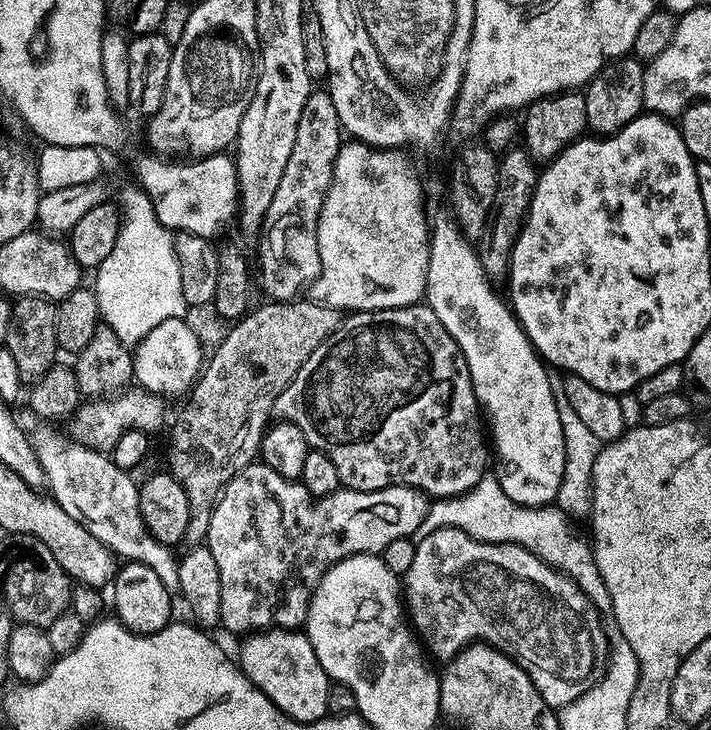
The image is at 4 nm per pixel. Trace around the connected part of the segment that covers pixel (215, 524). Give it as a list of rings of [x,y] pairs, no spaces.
[[[253,462],[245,466],[224,488],[220,500],[214,506],[214,514],[210,514],[210,530],[206,546],[210,554],[214,554],[214,562],[218,565],[218,578],[222,582],[222,610],[220,611],[220,624],[228,627],[232,632],[239,634],[251,634],[257,630],[267,630],[270,628],[291,628],[299,629],[308,619],[308,603],[312,600],[312,592],[318,586],[318,582],[328,572],[331,565],[337,564],[339,560],[344,560],[348,556],[357,556],[358,554],[383,553],[394,538],[403,536],[411,537],[419,533],[422,522],[426,518],[430,507],[430,500],[419,488],[410,488],[401,486],[398,488],[383,488],[377,492],[354,492],[351,490],[341,490],[331,492],[328,496],[314,497],[304,489],[304,485],[299,482],[293,482],[275,473],[270,466],[263,462]]]

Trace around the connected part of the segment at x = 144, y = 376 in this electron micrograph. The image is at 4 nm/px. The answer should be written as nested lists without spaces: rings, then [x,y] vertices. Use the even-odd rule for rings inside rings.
[[[170,318],[166,322],[158,322],[158,326],[154,326],[154,330],[134,346],[132,375],[135,383],[145,391],[169,398],[174,392],[187,393],[195,384],[205,363],[206,352],[200,349],[195,330],[186,321],[184,318]]]

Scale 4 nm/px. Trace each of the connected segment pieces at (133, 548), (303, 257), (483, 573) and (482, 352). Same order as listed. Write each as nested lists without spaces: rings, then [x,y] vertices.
[[[40,427],[44,428],[31,429],[30,439],[32,449],[38,454],[38,462],[48,479],[46,488],[52,499],[58,502],[58,506],[62,506],[62,510],[66,510],[66,514],[70,514],[70,518],[74,518],[74,522],[86,526],[86,530],[90,530],[90,534],[94,534],[94,538],[98,538],[98,542],[106,545],[117,557],[123,558],[125,556],[123,558],[125,561],[150,566],[150,570],[154,570],[154,574],[158,574],[158,578],[162,578],[162,586],[166,586],[168,592],[179,593],[178,570],[180,566],[177,553],[172,553],[175,551],[169,545],[158,542],[158,538],[154,538],[154,534],[150,534],[150,530],[140,513],[140,489],[137,481],[132,481],[128,477],[131,475],[125,469],[119,468],[113,462],[111,455],[94,448],[88,448],[66,436],[65,438],[59,436],[58,433],[50,429],[53,427]]]
[[[313,90],[308,93],[306,98],[306,106],[302,106],[302,118],[298,118],[298,134],[294,134],[294,150],[290,150],[290,159],[286,161],[286,170],[282,170],[282,179],[278,181],[278,190],[274,194],[274,202],[270,202],[270,210],[266,210],[266,218],[264,219],[264,230],[262,233],[262,243],[260,248],[260,276],[258,272],[258,282],[264,286],[265,297],[271,298],[273,301],[278,300],[295,300],[301,295],[300,292],[305,291],[306,286],[311,285],[312,281],[320,274],[320,251],[318,250],[318,218],[322,214],[322,202],[326,198],[326,194],[330,190],[330,182],[334,174],[334,162],[338,158],[338,150],[342,143],[342,129],[340,119],[338,118],[338,110],[334,110],[334,98],[330,98],[327,90]]]
[[[439,528],[431,532],[429,536],[420,536],[414,550],[414,563],[402,578],[402,596],[406,601],[406,612],[410,617],[413,629],[418,633],[419,639],[423,641],[427,651],[433,657],[436,655],[440,662],[447,662],[455,658],[461,648],[473,642],[487,642],[493,648],[499,648],[501,652],[509,653],[513,660],[525,668],[528,677],[534,682],[538,694],[542,694],[542,698],[551,708],[557,710],[565,708],[570,702],[574,702],[579,696],[586,694],[586,690],[590,690],[603,678],[608,667],[610,636],[609,633],[604,633],[604,624],[600,621],[601,609],[592,604],[590,598],[586,598],[586,594],[582,594],[580,587],[563,572],[551,568],[530,550],[517,544],[487,544],[485,540],[475,540],[474,537],[468,536],[457,528]]]
[[[455,226],[431,229],[426,303],[434,310],[434,314],[438,314],[438,322],[446,326],[446,330],[452,335],[454,342],[458,342],[466,358],[476,400],[480,403],[487,427],[490,429],[490,440],[494,445],[495,455],[496,452],[500,455],[498,479],[502,490],[514,502],[531,508],[542,508],[555,501],[565,469],[565,443],[556,405],[558,396],[556,392],[552,393],[552,380],[548,377],[549,369],[545,361],[540,359],[536,349],[528,341],[528,335],[517,320],[516,313],[505,301],[503,304],[496,297],[492,287],[493,281],[480,265],[477,249],[461,229]]]

